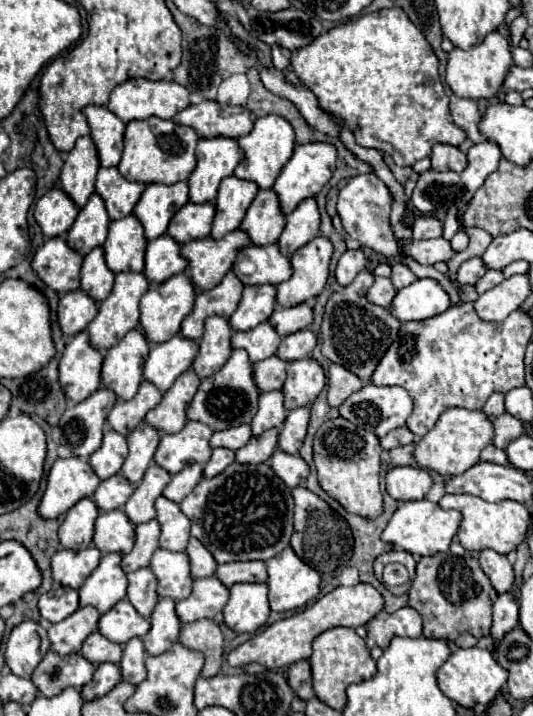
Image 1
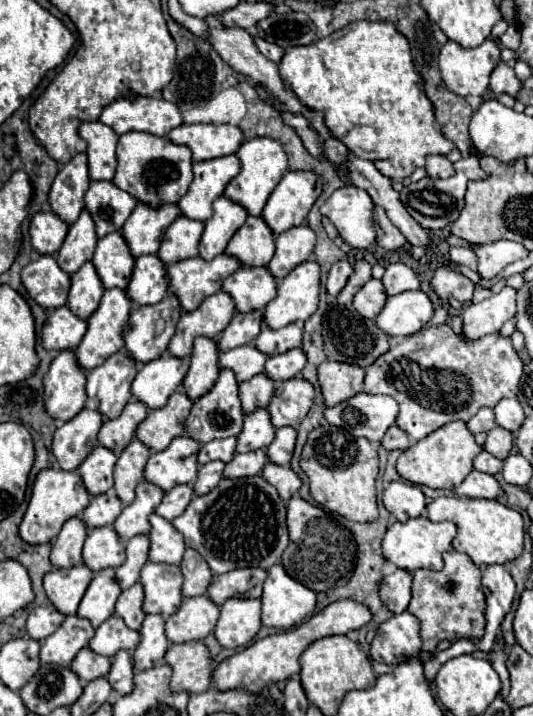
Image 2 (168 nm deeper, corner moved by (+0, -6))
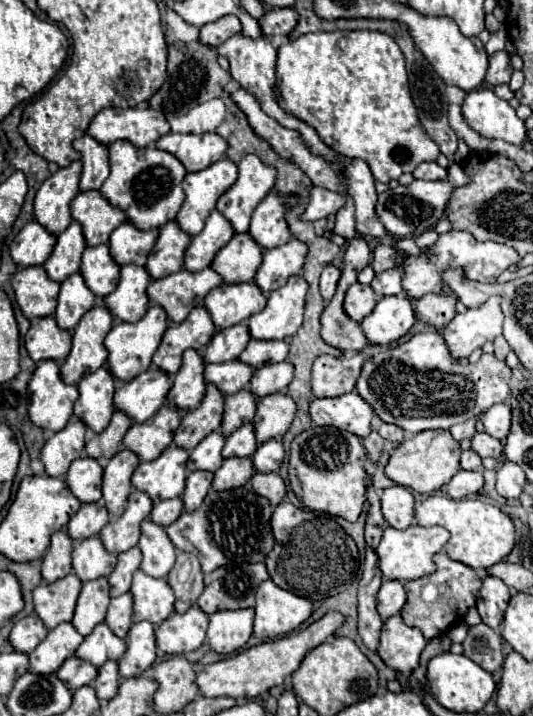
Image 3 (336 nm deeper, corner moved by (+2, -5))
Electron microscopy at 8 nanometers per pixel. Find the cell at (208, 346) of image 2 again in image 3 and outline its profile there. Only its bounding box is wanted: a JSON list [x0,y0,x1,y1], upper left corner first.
[168,349,206,411]

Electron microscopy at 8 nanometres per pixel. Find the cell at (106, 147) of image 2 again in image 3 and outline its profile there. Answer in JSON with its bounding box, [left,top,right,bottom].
[74,133,110,191]

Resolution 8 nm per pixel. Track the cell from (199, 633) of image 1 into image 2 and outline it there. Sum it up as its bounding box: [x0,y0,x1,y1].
[164,642,212,694]

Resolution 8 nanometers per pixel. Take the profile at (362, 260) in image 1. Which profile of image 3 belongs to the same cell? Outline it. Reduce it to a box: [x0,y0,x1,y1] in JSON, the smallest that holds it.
[320,265,340,301]

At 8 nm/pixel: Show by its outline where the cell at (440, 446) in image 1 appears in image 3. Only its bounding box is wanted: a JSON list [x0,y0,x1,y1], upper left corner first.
[386,429,462,493]

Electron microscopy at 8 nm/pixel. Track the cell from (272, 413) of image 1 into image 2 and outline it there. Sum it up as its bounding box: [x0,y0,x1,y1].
[236,408,274,452]

